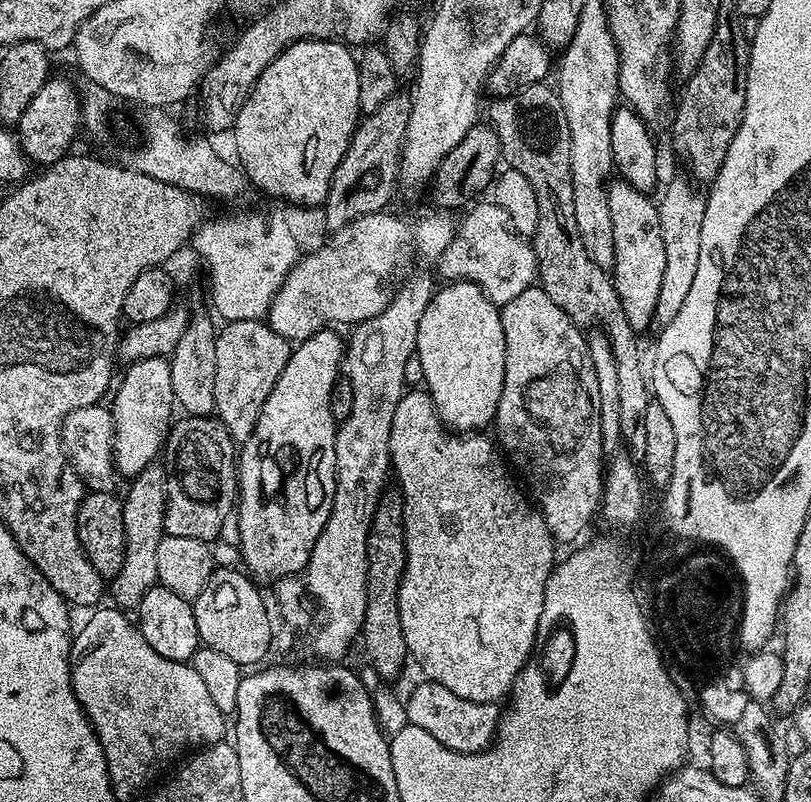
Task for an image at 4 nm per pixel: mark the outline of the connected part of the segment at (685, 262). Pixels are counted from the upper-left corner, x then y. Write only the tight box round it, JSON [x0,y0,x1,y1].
[654,179,706,326]

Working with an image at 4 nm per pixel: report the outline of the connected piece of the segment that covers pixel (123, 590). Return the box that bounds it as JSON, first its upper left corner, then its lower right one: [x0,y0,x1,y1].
[110,463,168,609]

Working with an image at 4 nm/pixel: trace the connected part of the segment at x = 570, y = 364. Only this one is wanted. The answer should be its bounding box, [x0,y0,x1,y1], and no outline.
[494,286,606,544]

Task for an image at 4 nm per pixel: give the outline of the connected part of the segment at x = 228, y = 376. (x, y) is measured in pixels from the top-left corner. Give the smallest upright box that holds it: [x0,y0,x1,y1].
[214,320,293,446]

